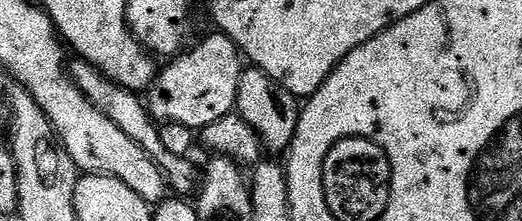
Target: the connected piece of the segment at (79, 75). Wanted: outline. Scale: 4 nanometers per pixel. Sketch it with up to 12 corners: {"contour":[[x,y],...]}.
{"contour":[[76,58],[78,90],[164,171],[173,193],[197,187],[198,168],[170,154],[147,103]]}

